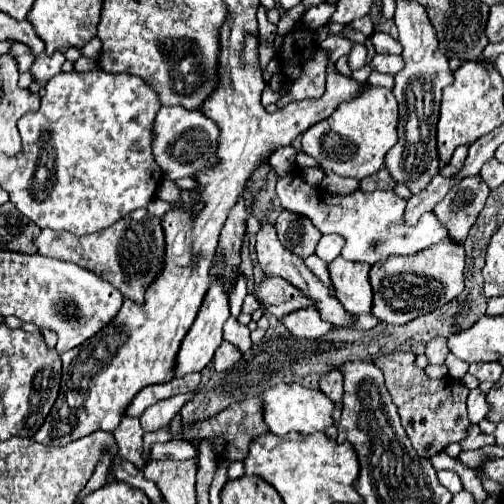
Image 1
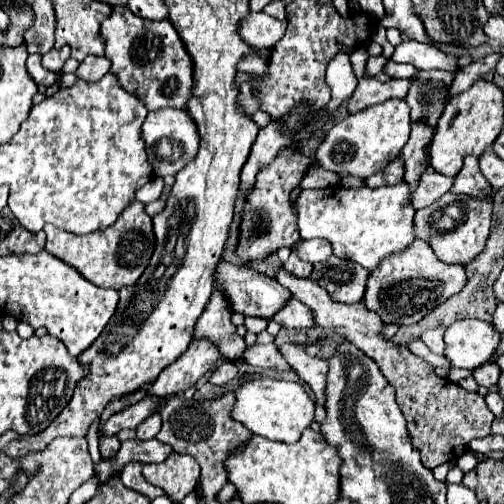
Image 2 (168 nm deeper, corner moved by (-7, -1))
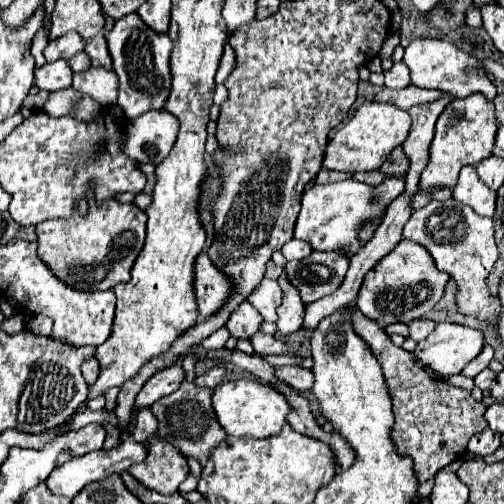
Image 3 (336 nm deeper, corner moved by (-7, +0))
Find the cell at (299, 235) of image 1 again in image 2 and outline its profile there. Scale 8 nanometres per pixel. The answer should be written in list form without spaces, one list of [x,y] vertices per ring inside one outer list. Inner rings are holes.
[[[292,251],[292,255],[290,255],[290,259],[284,263],[284,269],[286,269],[290,275],[300,277],[300,279],[306,279],[306,277],[312,273],[312,265],[310,265],[310,263],[304,263],[304,261],[300,261],[300,259],[296,259],[294,251]]]

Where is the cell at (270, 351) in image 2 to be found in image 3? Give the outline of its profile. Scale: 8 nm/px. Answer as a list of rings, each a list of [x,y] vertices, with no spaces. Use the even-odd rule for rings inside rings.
[[[274,366],[276,378],[290,384],[294,390],[310,390],[314,384],[312,370],[300,368],[300,366]]]

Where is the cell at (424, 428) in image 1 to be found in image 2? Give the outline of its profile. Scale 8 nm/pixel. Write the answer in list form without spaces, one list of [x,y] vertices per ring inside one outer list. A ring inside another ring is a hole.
[[[280,269],[276,281],[312,311],[314,323],[318,327],[332,329],[334,333],[346,337],[378,363],[382,375],[396,389],[396,401],[404,413],[410,441],[420,451],[424,467],[434,469],[436,465],[450,463],[468,451],[468,443],[472,439],[490,435],[490,423],[494,415],[488,411],[484,397],[480,397],[478,393],[470,393],[448,379],[440,379],[434,373],[434,367],[422,357],[412,355],[410,349],[404,345],[394,345],[384,339],[384,323],[378,319],[376,313],[370,313],[362,301],[352,305],[336,303],[328,299],[328,293],[322,287],[316,287],[316,283],[312,283],[310,279],[290,279],[284,269]]]

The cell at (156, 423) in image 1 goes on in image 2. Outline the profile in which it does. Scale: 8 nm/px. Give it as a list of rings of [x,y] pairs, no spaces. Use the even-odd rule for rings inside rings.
[[[158,413],[148,415],[148,417],[136,427],[138,439],[152,439],[152,437],[156,437],[158,431],[160,431],[160,415],[158,415]]]

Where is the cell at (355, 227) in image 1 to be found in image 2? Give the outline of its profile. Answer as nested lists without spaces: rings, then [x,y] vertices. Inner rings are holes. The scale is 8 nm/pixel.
[[[404,181],[378,189],[370,189],[366,185],[358,189],[304,189],[296,197],[294,207],[298,211],[300,239],[326,239],[332,245],[332,253],[336,257],[352,259],[368,271],[374,271],[382,257],[402,251],[404,247],[408,247],[408,243],[414,241],[414,207],[408,201],[408,185]]]

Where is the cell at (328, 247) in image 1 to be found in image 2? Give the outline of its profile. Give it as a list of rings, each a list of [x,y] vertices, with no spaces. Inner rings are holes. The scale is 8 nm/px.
[[[324,239],[300,241],[296,245],[296,255],[308,263],[320,263],[332,255],[332,247],[328,247],[328,243],[324,243]]]

